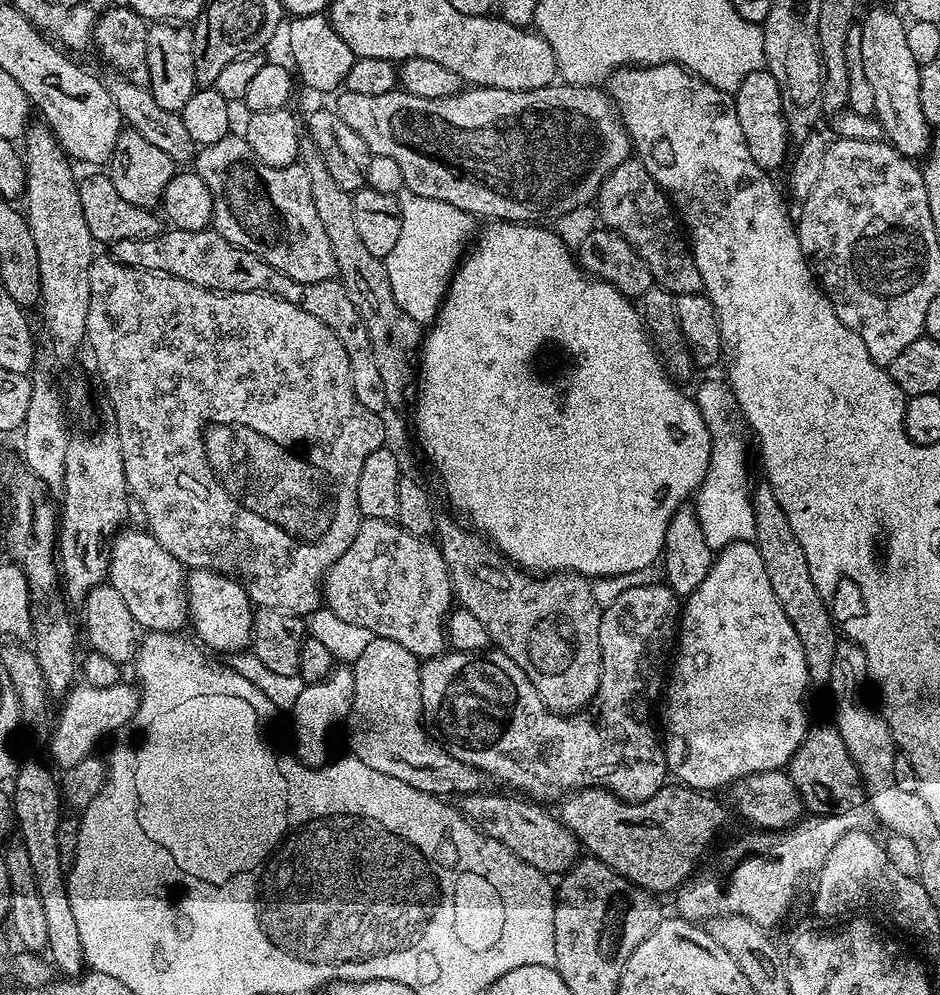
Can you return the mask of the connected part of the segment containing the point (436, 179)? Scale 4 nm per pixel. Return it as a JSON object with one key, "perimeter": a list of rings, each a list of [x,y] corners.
{"perimeter":[[[557,82],[525,92],[468,86],[450,98],[418,98],[403,90],[373,96],[345,91],[343,95],[335,97],[334,111],[366,142],[372,155],[398,162],[407,191],[458,206],[474,218],[485,216],[488,222],[552,222],[568,212],[587,209],[605,178],[633,151],[612,97],[600,86]]]}

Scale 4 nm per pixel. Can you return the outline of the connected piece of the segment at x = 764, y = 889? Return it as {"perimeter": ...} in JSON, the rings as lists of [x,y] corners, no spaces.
{"perimeter":[[[839,812],[833,816],[818,816],[815,814],[805,815],[796,821],[791,828],[783,830],[748,830],[737,840],[732,840],[716,856],[716,861],[708,869],[697,871],[687,882],[680,885],[675,893],[675,915],[682,920],[704,922],[713,916],[745,916],[765,930],[772,930],[775,924],[784,920],[800,883],[808,875],[819,873],[820,867],[826,862],[830,850],[834,850],[838,838],[842,834],[851,832],[857,827],[857,817],[852,814]]]}

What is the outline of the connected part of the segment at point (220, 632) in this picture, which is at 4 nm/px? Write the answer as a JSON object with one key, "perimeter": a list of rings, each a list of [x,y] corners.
{"perimeter":[[[205,568],[189,571],[186,576],[188,590],[188,615],[191,627],[196,627],[199,643],[216,654],[240,652],[252,642],[254,605],[248,592],[230,576],[211,572]]]}

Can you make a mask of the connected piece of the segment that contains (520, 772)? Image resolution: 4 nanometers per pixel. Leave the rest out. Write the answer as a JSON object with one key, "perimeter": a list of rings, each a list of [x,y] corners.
{"perimeter":[[[642,582],[630,590],[625,590],[623,594],[618,594],[618,598],[614,598],[614,602],[610,602],[608,608],[601,611],[600,685],[591,704],[586,708],[581,708],[579,712],[561,714],[550,711],[542,702],[538,690],[534,690],[530,678],[526,678],[526,674],[519,666],[507,654],[499,650],[481,650],[478,652],[448,650],[441,655],[427,657],[420,665],[422,706],[424,707],[425,717],[431,723],[432,720],[436,723],[437,729],[435,728],[435,731],[438,733],[444,747],[447,748],[448,753],[454,758],[474,766],[479,772],[484,773],[485,777],[492,779],[493,776],[494,779],[501,780],[504,784],[509,784],[512,787],[509,789],[515,790],[517,793],[523,794],[536,802],[549,802],[548,800],[556,802],[571,793],[579,792],[582,788],[604,788],[606,791],[614,793],[620,800],[630,800],[633,802],[654,798],[654,794],[658,794],[658,790],[665,787],[667,780],[664,779],[669,779],[670,773],[668,771],[668,763],[664,757],[663,743],[658,739],[657,725],[656,728],[652,725],[652,707],[655,704],[657,707],[658,701],[666,688],[666,673],[669,671],[670,657],[673,655],[674,645],[678,640],[678,617],[682,611],[682,604],[676,593],[668,587],[667,583],[659,583],[648,584],[648,582]]]}

